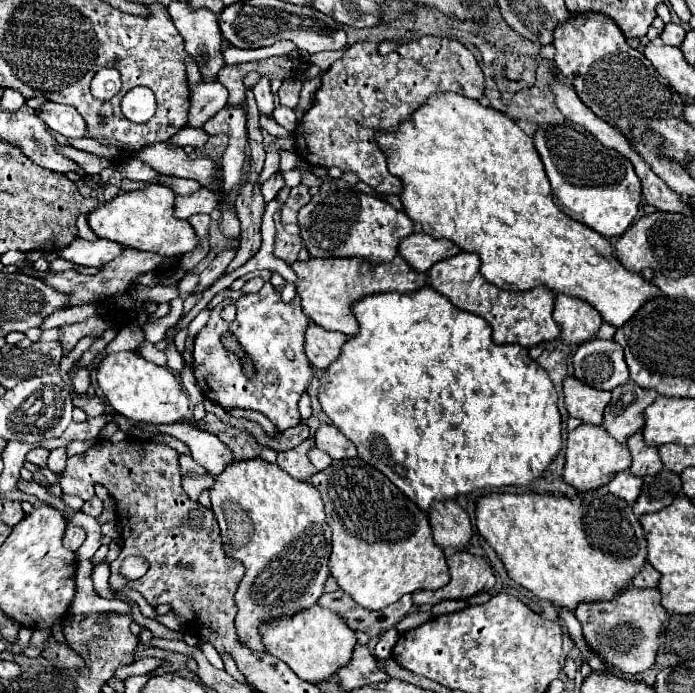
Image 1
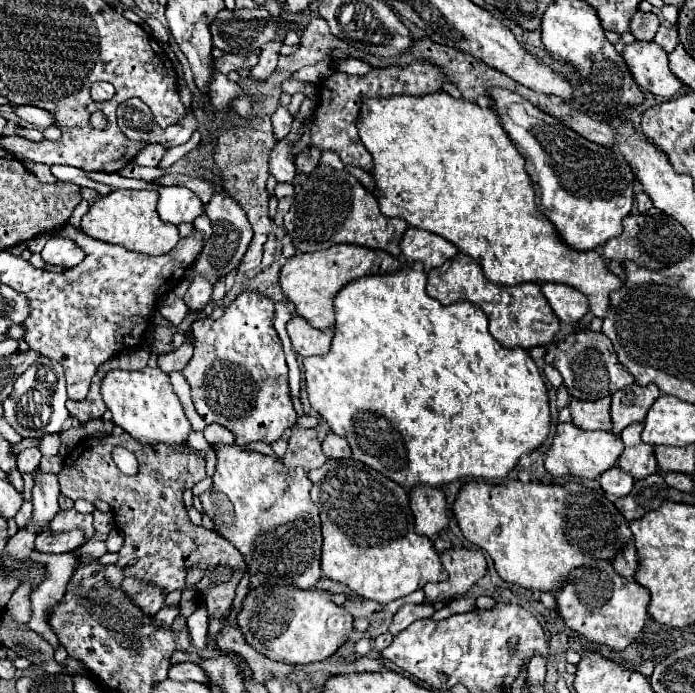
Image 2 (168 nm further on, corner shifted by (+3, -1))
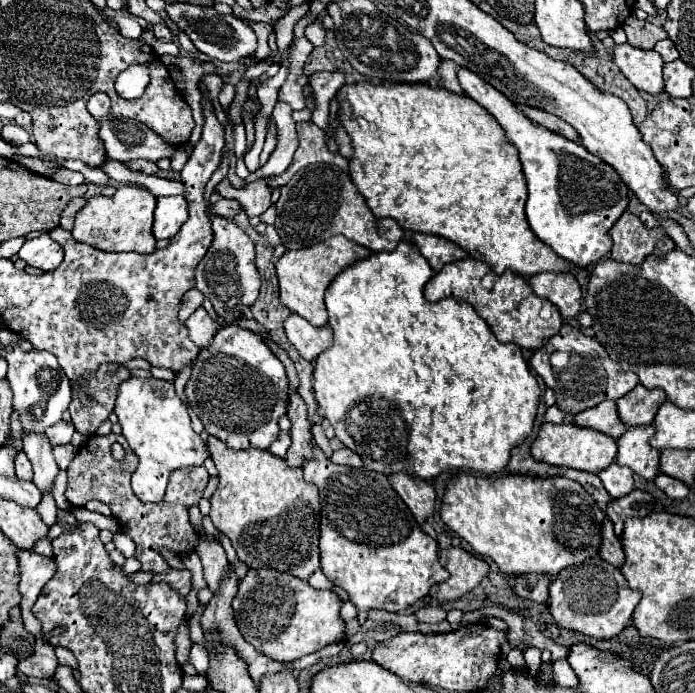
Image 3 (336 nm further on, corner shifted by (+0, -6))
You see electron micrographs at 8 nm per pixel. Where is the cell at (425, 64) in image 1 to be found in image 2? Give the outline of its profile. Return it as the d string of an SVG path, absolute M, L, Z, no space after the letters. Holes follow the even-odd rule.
M414 63L410 67L388 67L388 69L372 69L364 77L352 77L346 73L334 73L326 81L320 83L320 103L314 115L314 123L310 129L312 145L326 151L332 149L340 155L344 165L356 165L364 171L372 169L372 159L366 147L362 145L356 129L356 119L360 111L362 97L392 97L392 95L426 95L434 91L442 91L446 77L442 71L430 63Z

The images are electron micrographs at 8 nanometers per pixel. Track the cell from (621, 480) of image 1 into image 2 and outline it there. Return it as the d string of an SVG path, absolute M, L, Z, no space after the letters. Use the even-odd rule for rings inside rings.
M620 467L606 469L600 475L600 487L604 489L604 493L614 495L614 497L626 497L632 491L632 485L634 485L632 475L622 471Z

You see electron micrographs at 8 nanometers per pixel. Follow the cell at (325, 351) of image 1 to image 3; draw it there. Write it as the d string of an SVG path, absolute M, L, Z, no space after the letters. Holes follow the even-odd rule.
M291 314L285 320L285 332L289 342L297 348L301 358L313 362L321 352L333 346L333 332L329 326L315 328L299 314Z

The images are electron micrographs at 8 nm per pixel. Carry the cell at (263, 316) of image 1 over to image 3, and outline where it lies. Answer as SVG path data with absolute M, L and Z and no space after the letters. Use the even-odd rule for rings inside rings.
M223 324L223 328L215 334L213 344L203 354L207 354L207 358L203 356L195 360L191 380L185 386L185 394L195 414L201 418L205 432L219 438L233 450L267 450L279 438L279 418L287 414L289 406L289 386L281 360L271 352L261 334L255 334L247 328L229 328L229 324Z

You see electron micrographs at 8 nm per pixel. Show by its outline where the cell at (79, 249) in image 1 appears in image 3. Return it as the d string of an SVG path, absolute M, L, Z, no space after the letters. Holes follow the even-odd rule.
M47 234L27 240L19 250L19 258L23 258L29 266L53 272L63 262L63 248L51 240Z

